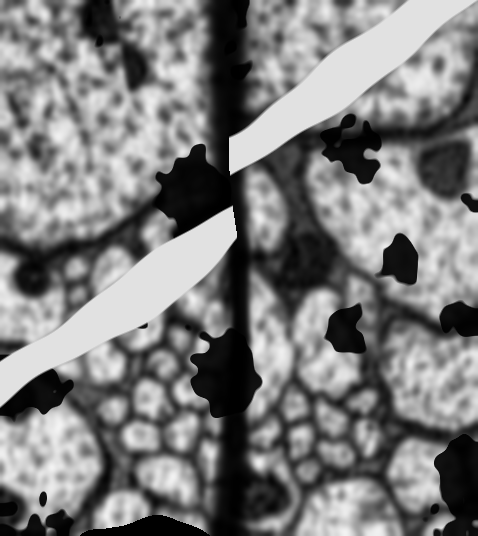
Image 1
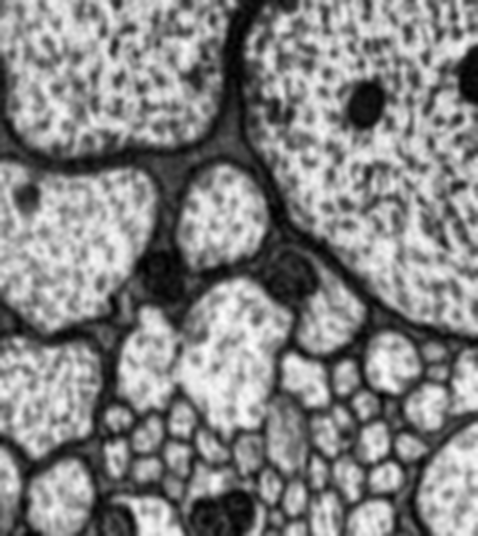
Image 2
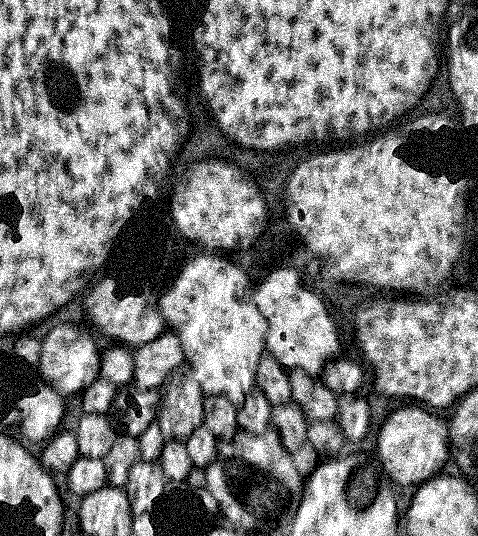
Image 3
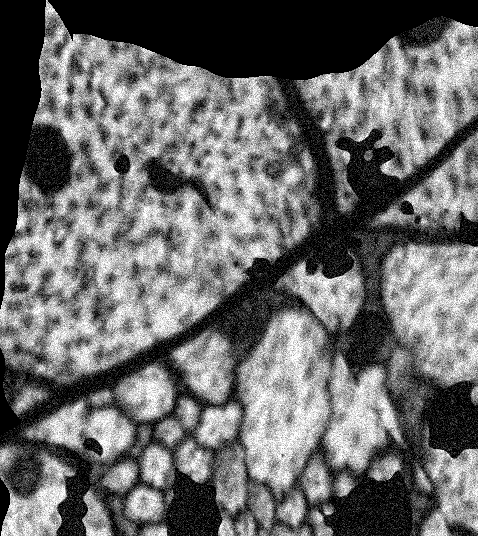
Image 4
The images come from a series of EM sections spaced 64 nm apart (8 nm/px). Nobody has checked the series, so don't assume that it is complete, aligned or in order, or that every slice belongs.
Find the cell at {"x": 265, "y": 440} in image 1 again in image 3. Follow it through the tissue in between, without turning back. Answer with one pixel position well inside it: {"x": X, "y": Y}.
{"x": 255, "y": 415}

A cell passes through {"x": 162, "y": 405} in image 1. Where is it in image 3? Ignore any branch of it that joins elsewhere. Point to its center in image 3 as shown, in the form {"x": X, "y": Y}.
{"x": 94, "y": 440}

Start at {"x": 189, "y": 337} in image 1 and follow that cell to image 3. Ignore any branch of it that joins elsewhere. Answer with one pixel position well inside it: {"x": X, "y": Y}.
{"x": 115, "y": 370}

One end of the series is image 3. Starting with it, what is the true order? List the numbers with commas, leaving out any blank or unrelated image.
3, 2, 4, 1

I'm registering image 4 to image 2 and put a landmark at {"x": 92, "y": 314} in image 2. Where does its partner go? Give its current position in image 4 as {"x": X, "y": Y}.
{"x": 426, "y": 376}

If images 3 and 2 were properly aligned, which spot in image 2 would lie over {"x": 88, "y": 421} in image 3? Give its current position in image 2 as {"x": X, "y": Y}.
{"x": 379, "y": 427}

